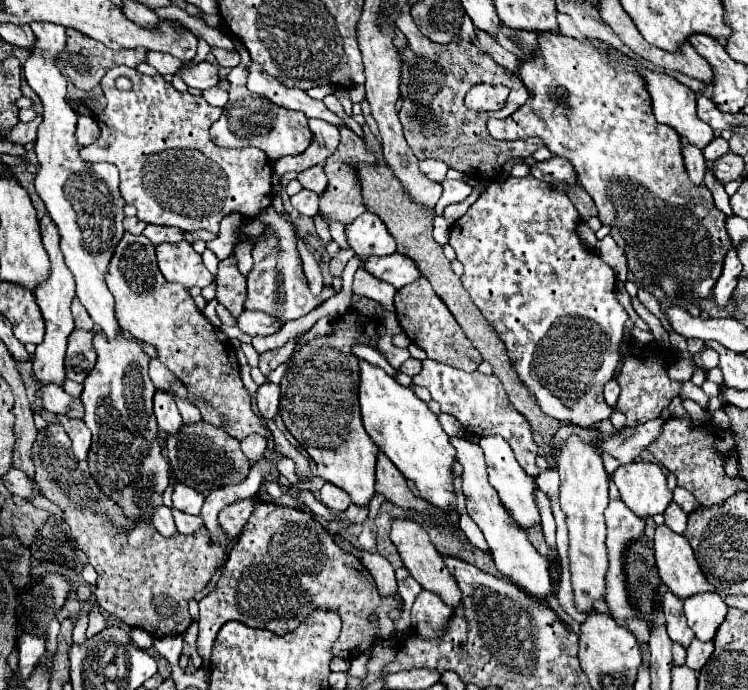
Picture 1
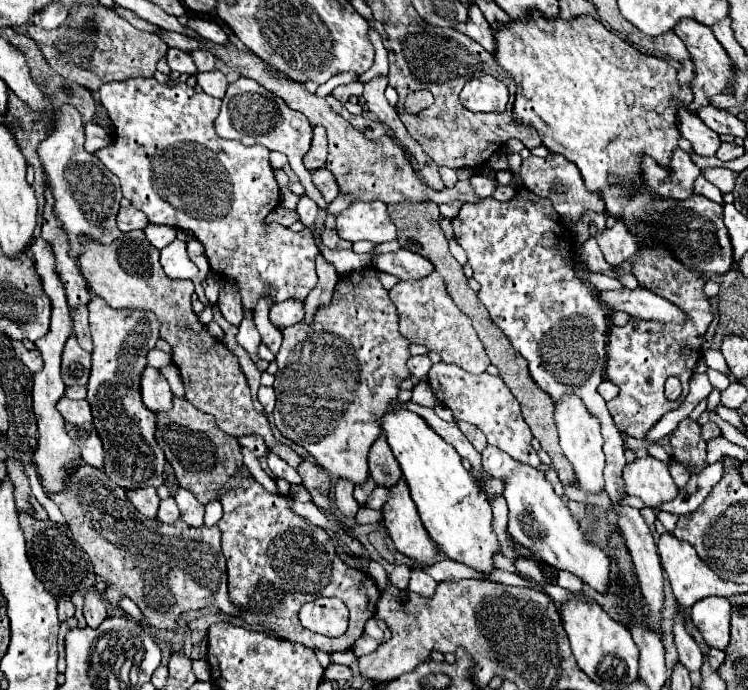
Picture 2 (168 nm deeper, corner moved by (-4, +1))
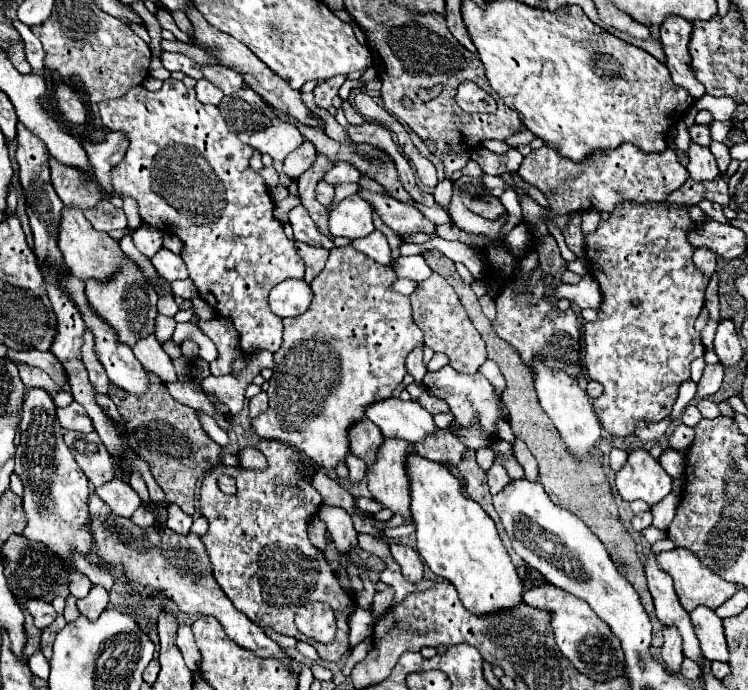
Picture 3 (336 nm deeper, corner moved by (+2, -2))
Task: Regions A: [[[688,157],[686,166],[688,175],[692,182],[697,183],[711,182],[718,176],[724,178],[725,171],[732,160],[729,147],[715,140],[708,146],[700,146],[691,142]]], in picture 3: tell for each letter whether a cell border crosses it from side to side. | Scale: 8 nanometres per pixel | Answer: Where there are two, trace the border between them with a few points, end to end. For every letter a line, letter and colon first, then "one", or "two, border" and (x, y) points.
A: two, border (708, 146), (707, 148), (714, 156), (719, 175)

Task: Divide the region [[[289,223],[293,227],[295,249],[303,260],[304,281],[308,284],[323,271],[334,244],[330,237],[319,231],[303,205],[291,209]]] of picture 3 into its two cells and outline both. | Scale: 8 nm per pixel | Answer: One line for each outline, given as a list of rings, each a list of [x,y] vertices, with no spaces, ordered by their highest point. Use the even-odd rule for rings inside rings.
[[[299,204],[298,207],[291,209],[288,221],[293,227],[294,240],[313,247],[322,247],[327,250],[333,249],[333,241],[319,231],[316,223],[308,215],[308,211],[304,210],[303,205]]]
[[[296,240],[295,242],[297,254],[301,257],[304,264],[304,281],[310,284],[323,271],[329,258],[330,250],[322,247],[313,247]]]

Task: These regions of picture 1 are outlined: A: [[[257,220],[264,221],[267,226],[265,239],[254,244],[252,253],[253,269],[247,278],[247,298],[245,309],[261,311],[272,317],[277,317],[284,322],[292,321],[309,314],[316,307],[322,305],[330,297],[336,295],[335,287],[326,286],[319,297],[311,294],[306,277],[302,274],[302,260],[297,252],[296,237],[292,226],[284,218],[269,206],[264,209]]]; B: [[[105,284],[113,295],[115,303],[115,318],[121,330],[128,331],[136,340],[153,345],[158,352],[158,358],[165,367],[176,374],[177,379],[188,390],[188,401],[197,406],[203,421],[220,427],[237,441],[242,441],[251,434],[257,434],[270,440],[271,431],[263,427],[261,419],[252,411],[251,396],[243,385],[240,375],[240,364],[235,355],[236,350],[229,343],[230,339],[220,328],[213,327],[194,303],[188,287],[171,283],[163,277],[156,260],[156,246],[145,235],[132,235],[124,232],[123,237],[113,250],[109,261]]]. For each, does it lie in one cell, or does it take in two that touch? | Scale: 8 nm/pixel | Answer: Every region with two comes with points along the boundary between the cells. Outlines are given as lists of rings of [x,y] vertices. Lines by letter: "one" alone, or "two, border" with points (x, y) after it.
A: one
B: one

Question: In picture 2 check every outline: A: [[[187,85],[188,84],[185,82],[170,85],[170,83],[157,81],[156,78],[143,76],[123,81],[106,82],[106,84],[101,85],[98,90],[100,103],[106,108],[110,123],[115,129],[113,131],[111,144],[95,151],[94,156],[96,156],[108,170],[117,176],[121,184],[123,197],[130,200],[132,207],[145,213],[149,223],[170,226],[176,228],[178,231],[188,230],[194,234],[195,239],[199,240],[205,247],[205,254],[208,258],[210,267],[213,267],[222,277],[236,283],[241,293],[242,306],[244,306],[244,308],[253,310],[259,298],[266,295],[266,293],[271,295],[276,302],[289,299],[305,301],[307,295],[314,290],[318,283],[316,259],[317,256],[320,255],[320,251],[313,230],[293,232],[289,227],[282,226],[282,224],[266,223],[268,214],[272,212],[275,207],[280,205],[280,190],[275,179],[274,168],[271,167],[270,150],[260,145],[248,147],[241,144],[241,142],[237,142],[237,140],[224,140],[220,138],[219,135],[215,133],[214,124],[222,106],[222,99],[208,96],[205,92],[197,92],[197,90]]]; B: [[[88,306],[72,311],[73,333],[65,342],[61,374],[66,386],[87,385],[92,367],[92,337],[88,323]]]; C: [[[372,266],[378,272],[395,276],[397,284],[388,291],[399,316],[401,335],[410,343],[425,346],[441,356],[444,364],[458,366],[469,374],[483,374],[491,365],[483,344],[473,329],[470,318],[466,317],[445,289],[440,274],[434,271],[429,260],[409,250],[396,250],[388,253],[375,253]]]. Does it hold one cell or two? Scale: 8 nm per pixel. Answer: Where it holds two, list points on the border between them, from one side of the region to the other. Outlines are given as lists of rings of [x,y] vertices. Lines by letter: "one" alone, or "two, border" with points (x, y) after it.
A: one
B: two, border (73, 332), (78, 343), (91, 353)
C: two, border (434, 271), (419, 279), (398, 281)

